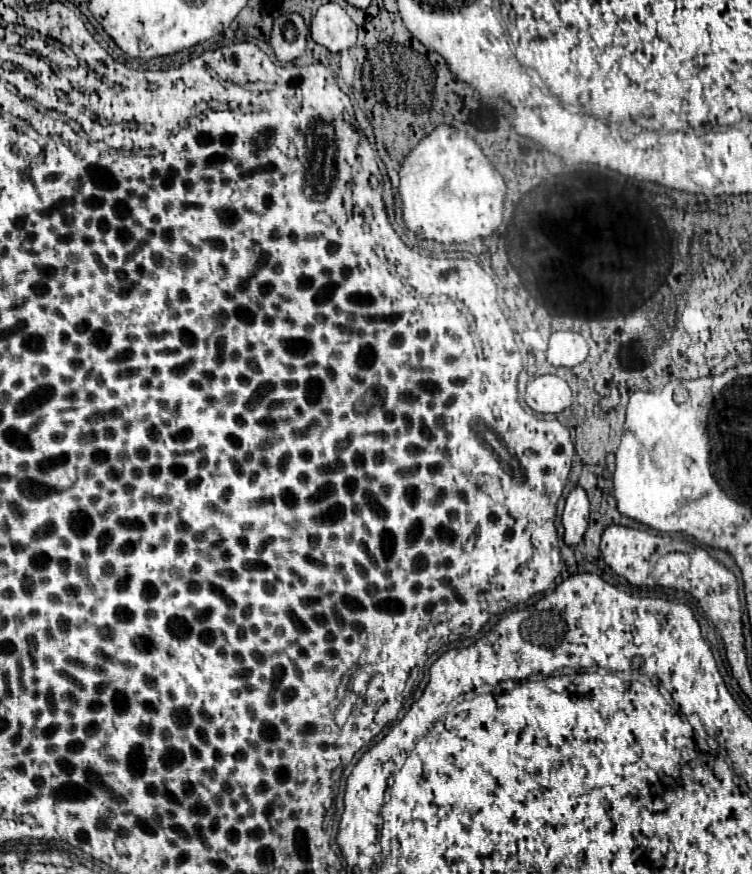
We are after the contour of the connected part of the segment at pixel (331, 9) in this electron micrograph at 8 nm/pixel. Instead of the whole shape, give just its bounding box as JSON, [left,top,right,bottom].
[311,3,357,53]

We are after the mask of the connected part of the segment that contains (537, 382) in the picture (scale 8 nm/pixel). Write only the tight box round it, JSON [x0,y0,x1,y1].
[525,375,571,415]

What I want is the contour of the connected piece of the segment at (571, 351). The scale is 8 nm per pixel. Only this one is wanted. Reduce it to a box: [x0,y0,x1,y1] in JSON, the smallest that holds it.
[547,331,587,367]

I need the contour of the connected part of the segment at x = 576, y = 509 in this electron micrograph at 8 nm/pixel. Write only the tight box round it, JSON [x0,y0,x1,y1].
[563,487,589,547]

